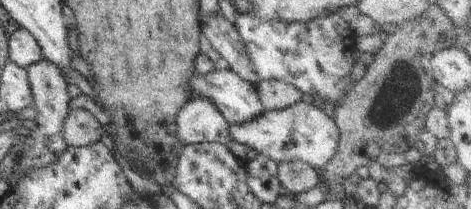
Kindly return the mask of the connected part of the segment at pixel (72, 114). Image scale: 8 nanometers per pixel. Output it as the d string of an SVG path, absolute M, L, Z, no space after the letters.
M85 108L70 109L63 123L63 139L67 147L87 147L102 140L103 126Z

